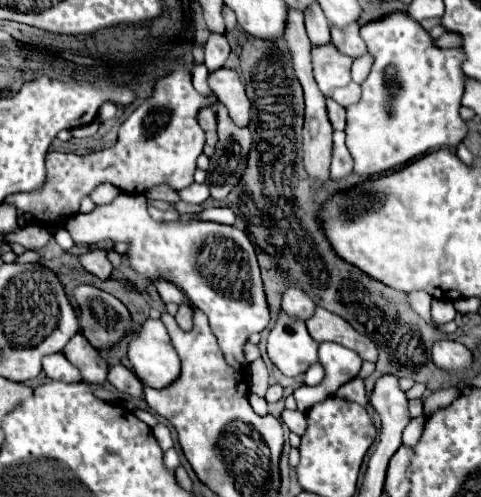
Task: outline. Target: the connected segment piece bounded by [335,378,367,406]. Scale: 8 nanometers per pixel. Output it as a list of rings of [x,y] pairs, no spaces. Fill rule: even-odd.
[[[355,378],[351,384],[339,388],[335,394],[341,394],[341,398],[349,400],[349,402],[357,402],[361,406],[367,404],[367,394],[365,394],[365,384],[361,378]]]

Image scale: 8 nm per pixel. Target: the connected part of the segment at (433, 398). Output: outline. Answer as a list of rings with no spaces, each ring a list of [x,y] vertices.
[[[448,388],[431,393],[424,402],[424,414],[430,416],[438,409],[447,407],[459,396],[459,390]]]

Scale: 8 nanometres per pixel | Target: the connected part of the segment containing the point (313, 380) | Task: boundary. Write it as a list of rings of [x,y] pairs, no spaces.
[[[320,363],[314,364],[305,373],[305,380],[303,380],[303,382],[305,382],[307,386],[317,386],[317,384],[323,380],[324,374],[323,366]]]

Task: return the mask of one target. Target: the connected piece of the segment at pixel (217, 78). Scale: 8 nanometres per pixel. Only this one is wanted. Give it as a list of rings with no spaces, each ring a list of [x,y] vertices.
[[[219,68],[215,72],[209,72],[209,88],[213,90],[213,94],[217,94],[219,102],[227,106],[229,116],[237,126],[243,128],[249,124],[251,104],[245,94],[245,86],[235,70]]]

